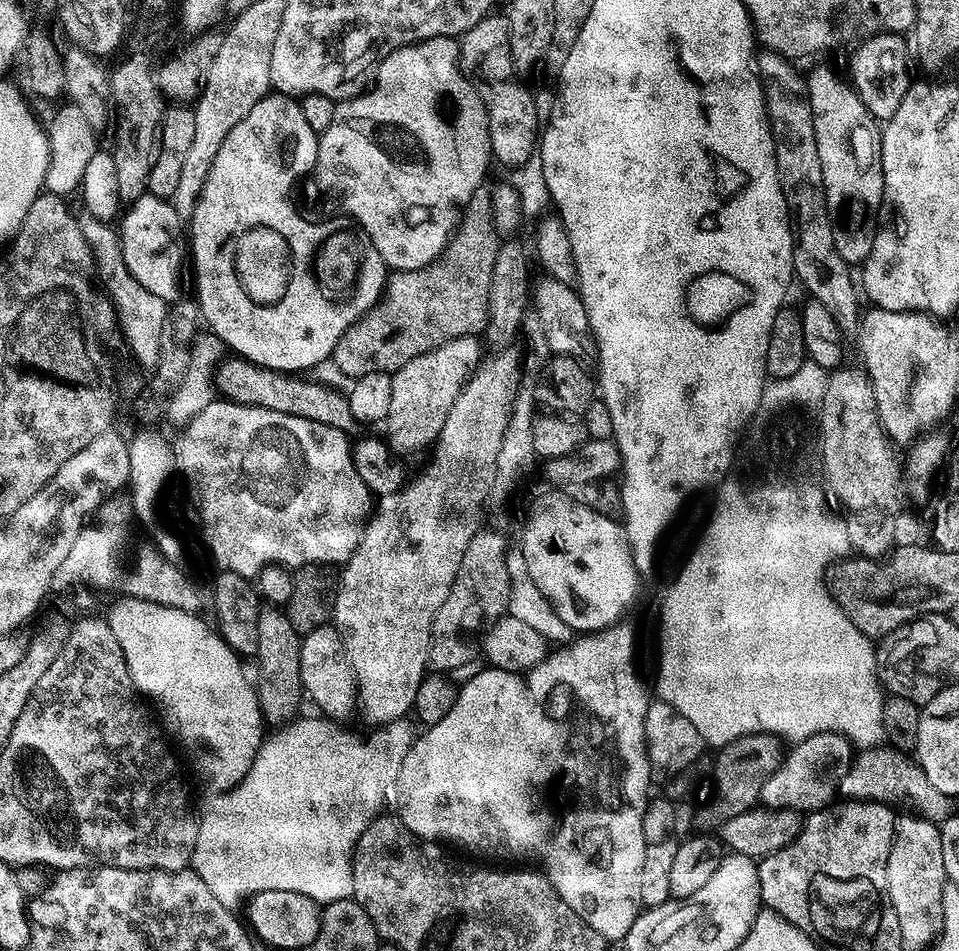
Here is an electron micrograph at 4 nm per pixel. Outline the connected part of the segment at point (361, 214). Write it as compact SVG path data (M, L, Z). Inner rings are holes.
M439 36L429 40L418 40L414 44L406 44L403 48L394 50L380 63L374 73L376 89L365 91L363 94L352 97L351 100L339 101L334 110L334 118L330 126L319 133L316 145L316 165L310 173L310 181L316 187L316 192L324 196L324 200L332 208L341 208L348 216L353 216L368 241L378 250L389 269L405 272L418 270L426 266L440 251L448 245L448 238L456 231L458 221L461 219L464 207L470 202L472 196L481 191L480 183L488 172L488 164L493 163L492 147L490 146L490 130L488 129L488 115L482 98L472 89L472 84L460 71L460 46L451 36Z

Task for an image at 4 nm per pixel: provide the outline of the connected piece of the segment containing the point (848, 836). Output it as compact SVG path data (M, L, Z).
M860 800L833 802L826 808L819 808L816 812L807 813L804 829L800 831L798 838L794 838L794 842L790 842L790 846L765 856L759 861L760 898L763 907L774 910L779 916L786 918L795 926L802 924L804 931L808 928L814 928L816 922L810 920L810 916L812 916L810 906L814 906L816 900L820 900L820 896L824 902L830 902L830 904L840 902L840 900L842 902L852 900L850 898L850 884L836 886L836 880L832 880L832 876L840 878L842 872L850 874L850 870L846 872L846 868L850 868L852 864L860 866L860 862L864 862L860 858L866 858L866 864L868 864L868 858L880 858L880 860L876 860L878 864L882 860L890 858L890 846L896 833L896 818L897 813L889 805Z

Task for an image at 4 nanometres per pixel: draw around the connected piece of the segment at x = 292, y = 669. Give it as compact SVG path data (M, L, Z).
M280 606L261 607L258 614L258 650L254 663L260 667L260 681L255 681L256 697L260 700L260 713L268 726L283 726L295 719L300 708L302 685L300 682L301 633L294 630L287 611Z

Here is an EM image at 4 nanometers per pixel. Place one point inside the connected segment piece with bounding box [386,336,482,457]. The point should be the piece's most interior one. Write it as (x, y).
(422, 392)

